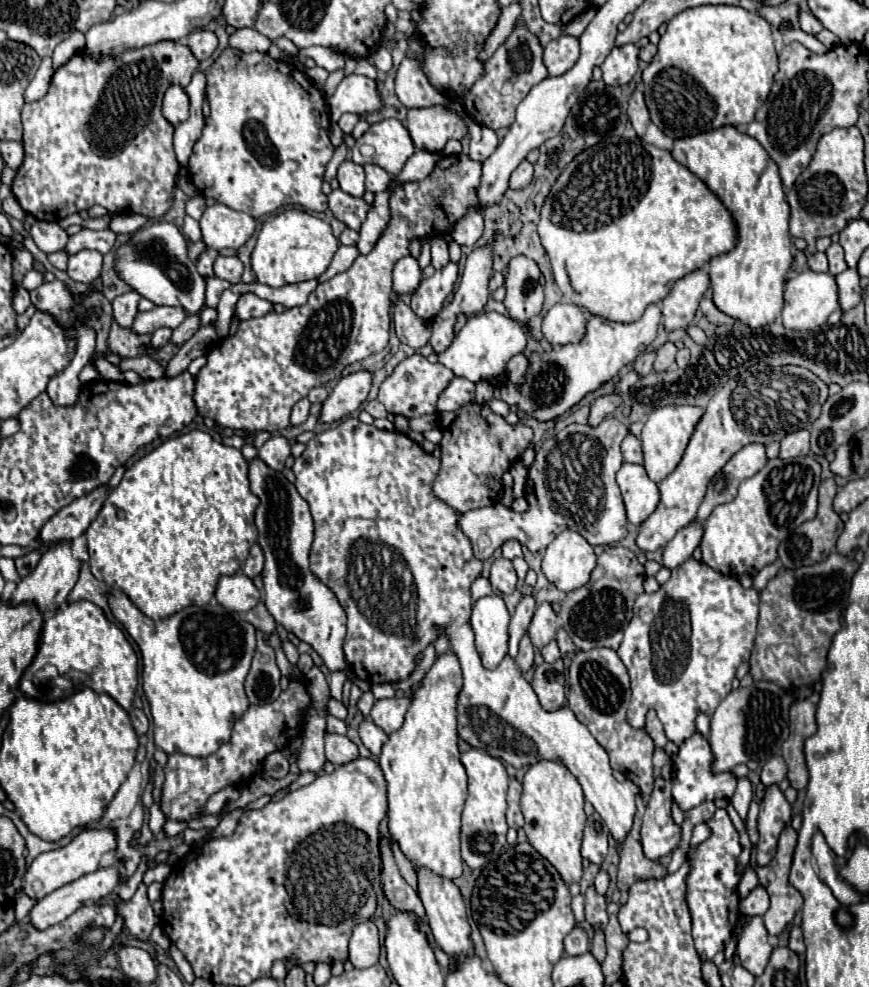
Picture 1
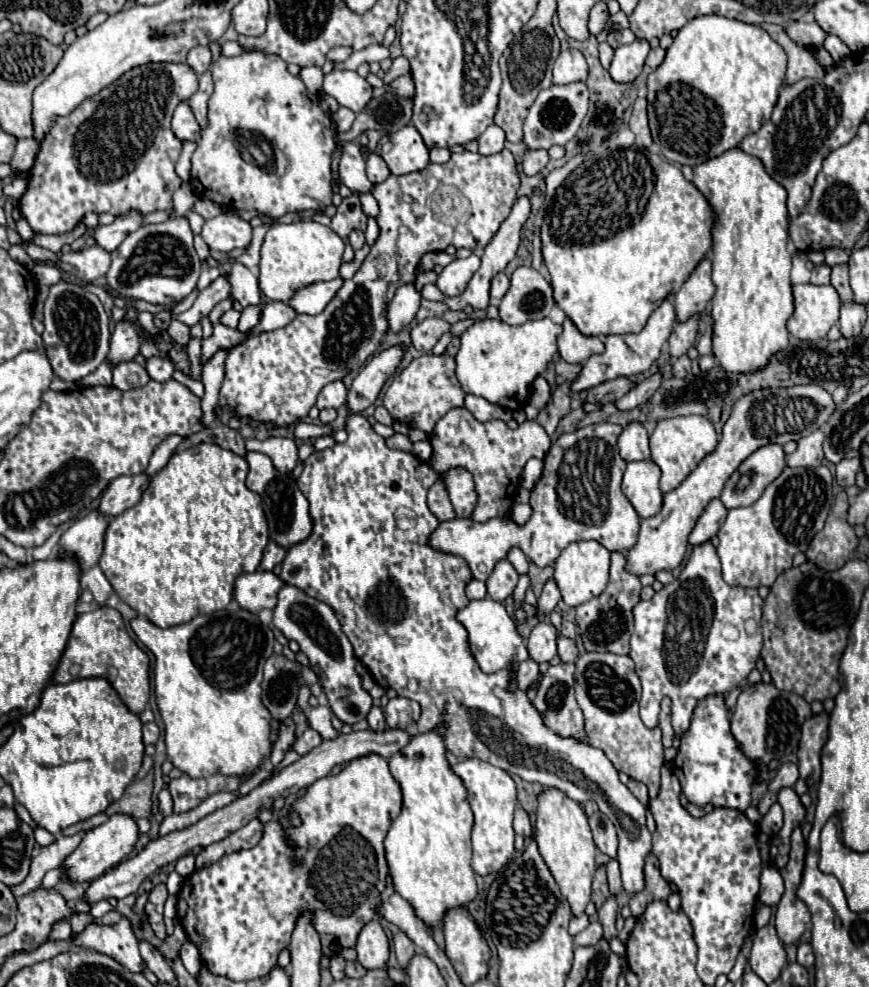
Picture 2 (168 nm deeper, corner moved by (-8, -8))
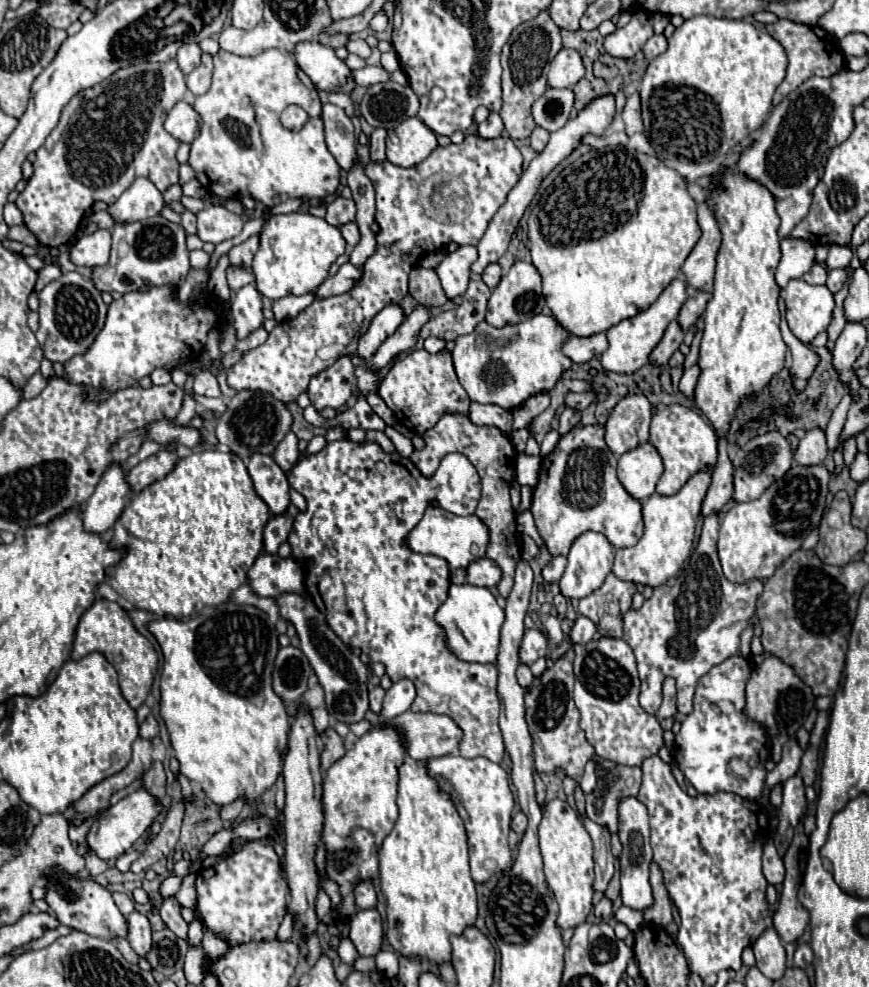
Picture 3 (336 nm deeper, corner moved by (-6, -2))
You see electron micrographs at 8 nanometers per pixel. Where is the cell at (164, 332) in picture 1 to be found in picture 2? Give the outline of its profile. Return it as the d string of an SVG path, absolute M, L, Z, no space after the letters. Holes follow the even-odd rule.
M149 358L147 360L147 374L151 376L151 380L155 382L167 382L173 374L173 364L165 358Z

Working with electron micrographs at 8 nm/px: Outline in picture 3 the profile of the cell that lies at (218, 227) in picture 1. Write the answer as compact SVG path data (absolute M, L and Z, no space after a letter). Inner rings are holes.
M211 204L197 214L197 236L203 242L219 244L237 236L243 228L243 218L229 212L221 204Z

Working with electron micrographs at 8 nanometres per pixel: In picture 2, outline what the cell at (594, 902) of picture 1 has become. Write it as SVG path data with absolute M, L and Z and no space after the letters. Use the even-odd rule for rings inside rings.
M601 864L595 872L595 878L593 878L593 902L597 908L601 908L601 904L609 898L609 884L607 884L607 872L605 872L605 866Z

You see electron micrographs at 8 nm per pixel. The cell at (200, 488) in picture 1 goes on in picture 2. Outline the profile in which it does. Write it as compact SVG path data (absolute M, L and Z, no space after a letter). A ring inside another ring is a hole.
M199 444L175 452L167 466L151 478L141 502L111 518L99 566L117 596L139 616L147 616L159 628L169 628L189 622L197 614L223 610L233 598L235 578L257 570L269 530L259 494L245 486L245 476L245 458L217 444Z

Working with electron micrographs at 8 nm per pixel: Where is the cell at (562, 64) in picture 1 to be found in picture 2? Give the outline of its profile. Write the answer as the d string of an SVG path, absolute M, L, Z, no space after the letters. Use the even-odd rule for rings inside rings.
M563 50L553 64L553 84L571 84L587 80L587 62L579 50Z

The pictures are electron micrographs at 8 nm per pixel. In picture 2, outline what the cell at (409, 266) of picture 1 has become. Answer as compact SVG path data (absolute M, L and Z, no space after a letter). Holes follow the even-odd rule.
M405 284L395 292L395 296L389 304L389 310L387 310L389 332L397 334L413 322L417 310L419 310L419 300L421 300L421 294L415 290L413 284Z

